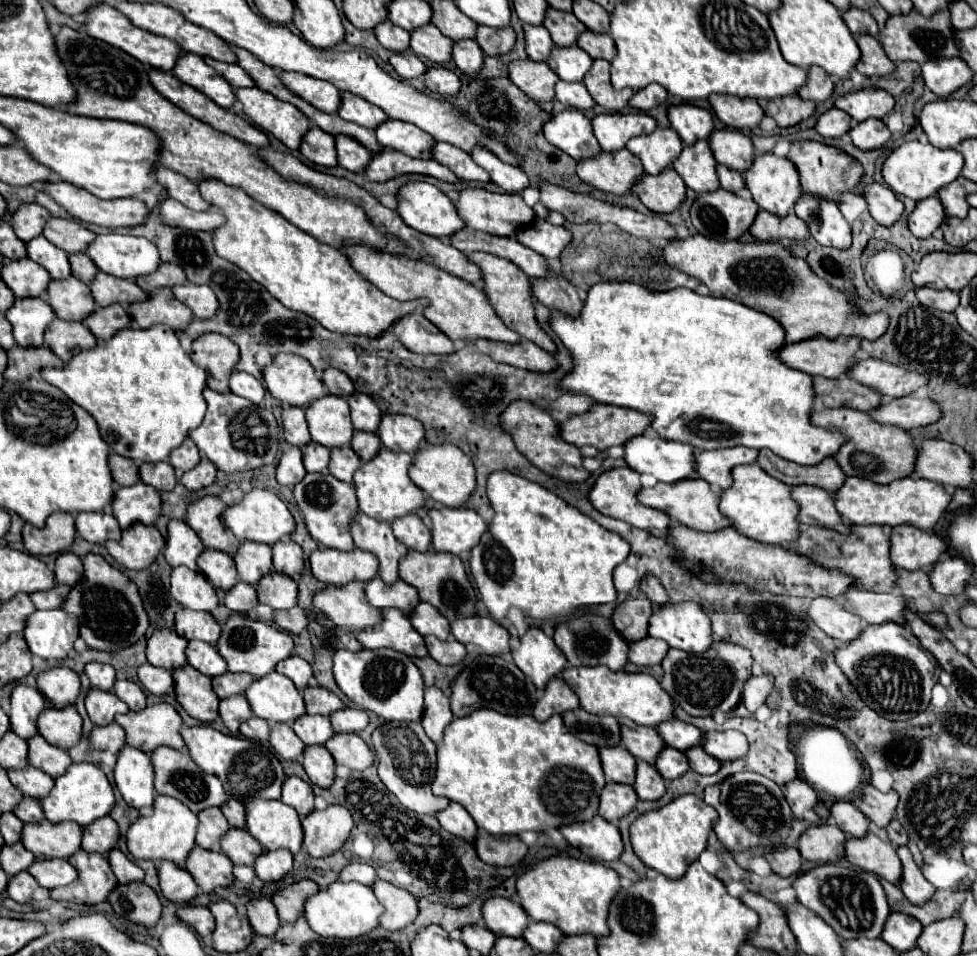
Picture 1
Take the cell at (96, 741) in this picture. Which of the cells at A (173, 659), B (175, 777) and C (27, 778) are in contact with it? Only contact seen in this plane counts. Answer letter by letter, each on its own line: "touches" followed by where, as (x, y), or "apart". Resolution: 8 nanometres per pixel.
A: apart
B: apart
C: apart

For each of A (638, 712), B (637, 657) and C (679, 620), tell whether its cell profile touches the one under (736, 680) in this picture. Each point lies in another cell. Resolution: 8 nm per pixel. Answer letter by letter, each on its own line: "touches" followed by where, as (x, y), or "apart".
A: touches (666, 692)
B: touches (664, 655)
C: touches (692, 652)

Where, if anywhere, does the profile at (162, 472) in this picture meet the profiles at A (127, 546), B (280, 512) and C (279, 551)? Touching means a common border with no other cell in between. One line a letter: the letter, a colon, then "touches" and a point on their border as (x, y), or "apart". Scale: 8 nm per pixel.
A: apart
B: apart
C: apart

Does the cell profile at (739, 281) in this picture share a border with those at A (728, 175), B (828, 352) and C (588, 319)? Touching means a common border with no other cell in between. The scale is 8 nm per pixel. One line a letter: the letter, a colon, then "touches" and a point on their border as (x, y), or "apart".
A: apart
B: touches (824, 338)
C: touches (760, 312)

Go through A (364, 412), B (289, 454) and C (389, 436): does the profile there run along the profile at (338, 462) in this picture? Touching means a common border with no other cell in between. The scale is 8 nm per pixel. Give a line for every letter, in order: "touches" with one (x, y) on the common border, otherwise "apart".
A: apart
B: apart
C: apart

